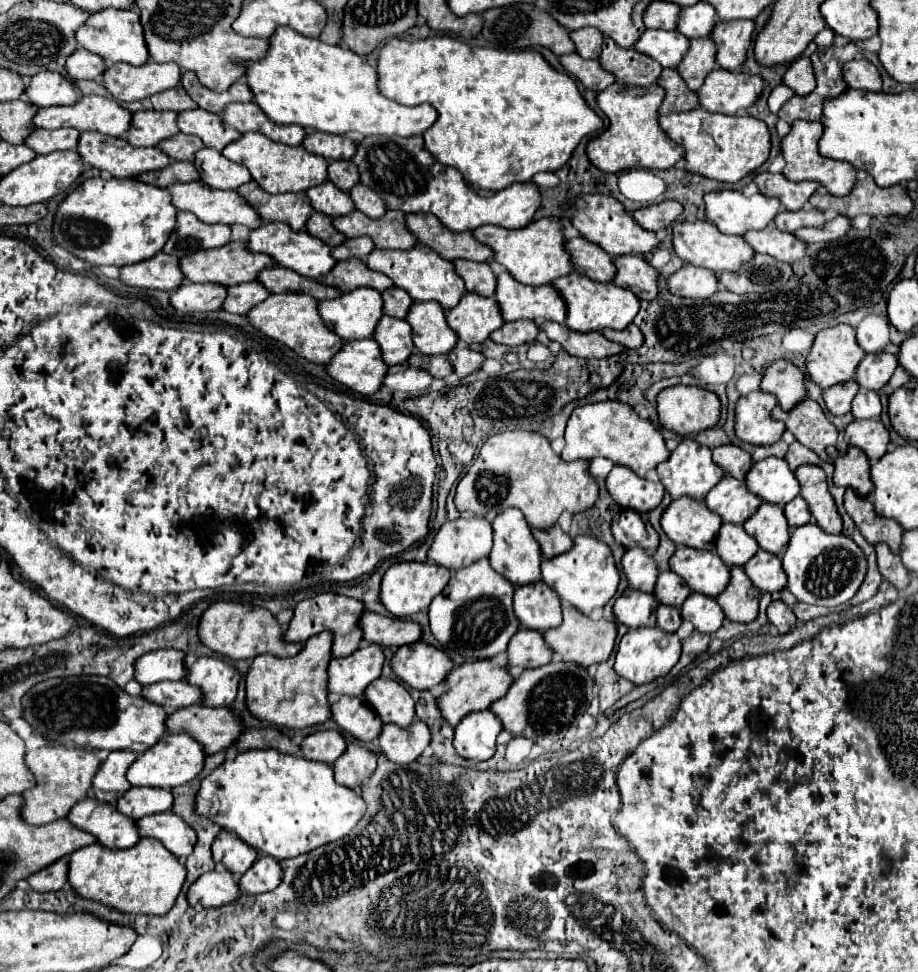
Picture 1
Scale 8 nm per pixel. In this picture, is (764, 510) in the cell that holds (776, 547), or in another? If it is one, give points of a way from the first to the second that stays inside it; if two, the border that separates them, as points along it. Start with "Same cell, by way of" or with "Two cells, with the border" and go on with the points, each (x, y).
Same cell, by way of (781, 529)

